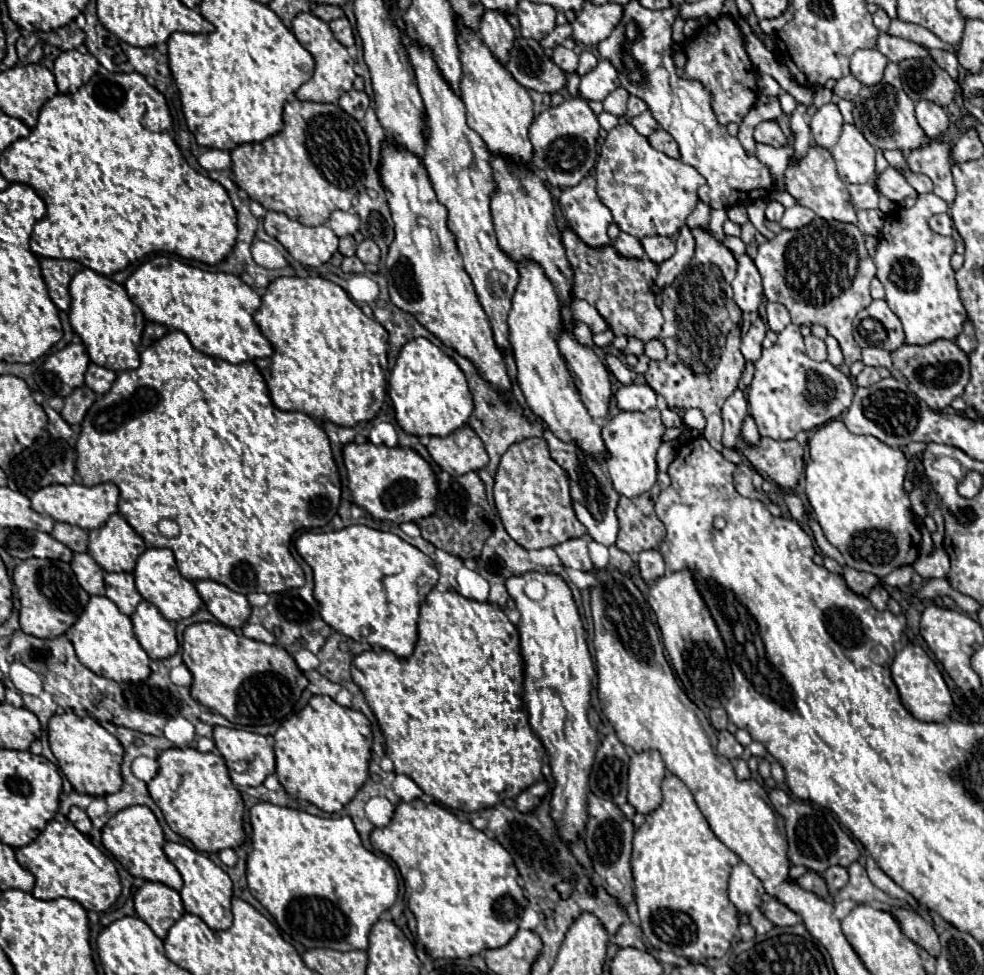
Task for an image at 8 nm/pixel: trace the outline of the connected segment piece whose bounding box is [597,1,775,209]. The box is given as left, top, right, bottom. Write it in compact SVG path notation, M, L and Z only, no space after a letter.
M629 1L619 25L597 45L599 55L617 69L621 87L627 89L629 95L641 97L655 121L677 141L681 161L695 167L705 177L707 183L699 189L699 199L703 203L711 209L729 209L733 205L749 205L757 199L765 199L775 189L769 167L763 165L757 155L745 153L739 139L717 121L709 89L705 89L701 81L685 79L675 67L671 55L671 27L677 17L677 5L651 11L639 1Z

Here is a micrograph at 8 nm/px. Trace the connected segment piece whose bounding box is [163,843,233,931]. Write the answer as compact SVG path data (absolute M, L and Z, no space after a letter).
M165 843L163 847L165 855L169 861L177 867L177 871L183 877L183 889L181 889L181 899L185 905L187 913L193 913L201 917L211 929L215 931L225 931L233 923L233 913L231 913L231 899L233 899L233 881L229 875L217 867L211 859L201 855L199 851L181 845L181 843Z

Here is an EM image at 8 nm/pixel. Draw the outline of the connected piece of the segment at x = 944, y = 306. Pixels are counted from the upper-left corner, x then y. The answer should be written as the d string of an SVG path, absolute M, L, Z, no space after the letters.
M935 193L919 195L913 207L901 207L887 215L879 237L877 253L873 257L877 279L885 287L885 301L903 323L905 343L925 345L935 339L955 339L967 317L957 293L955 271L949 265L951 255L955 253L955 239L933 233L929 227L929 217L945 213L947 209L947 203Z

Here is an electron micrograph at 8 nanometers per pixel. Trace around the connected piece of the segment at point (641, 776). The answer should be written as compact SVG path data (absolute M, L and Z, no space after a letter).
M657 751L631 753L629 763L629 795L627 801L637 813L649 815L661 807L661 781L665 777L665 765Z

